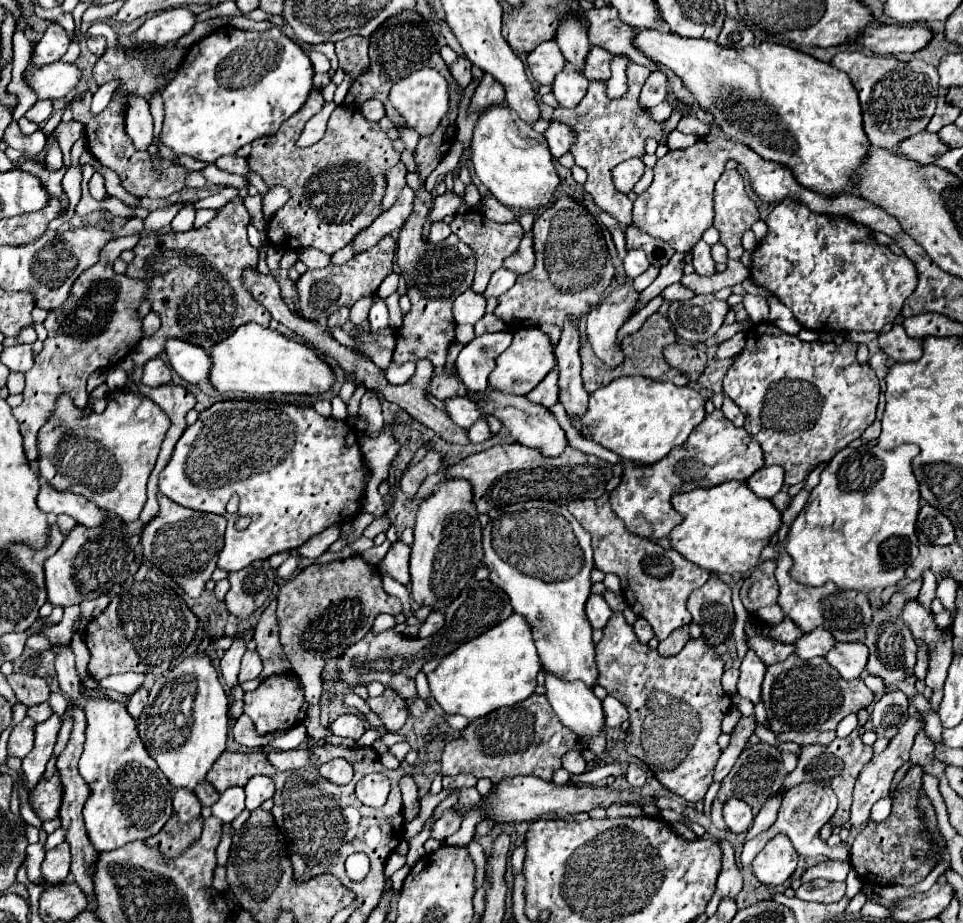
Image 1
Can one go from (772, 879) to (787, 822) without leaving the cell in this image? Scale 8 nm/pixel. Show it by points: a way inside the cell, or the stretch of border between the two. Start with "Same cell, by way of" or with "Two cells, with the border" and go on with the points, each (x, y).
Two cells, with the border (751, 865), (755, 856), (779, 834), (789, 837), (799, 858)

